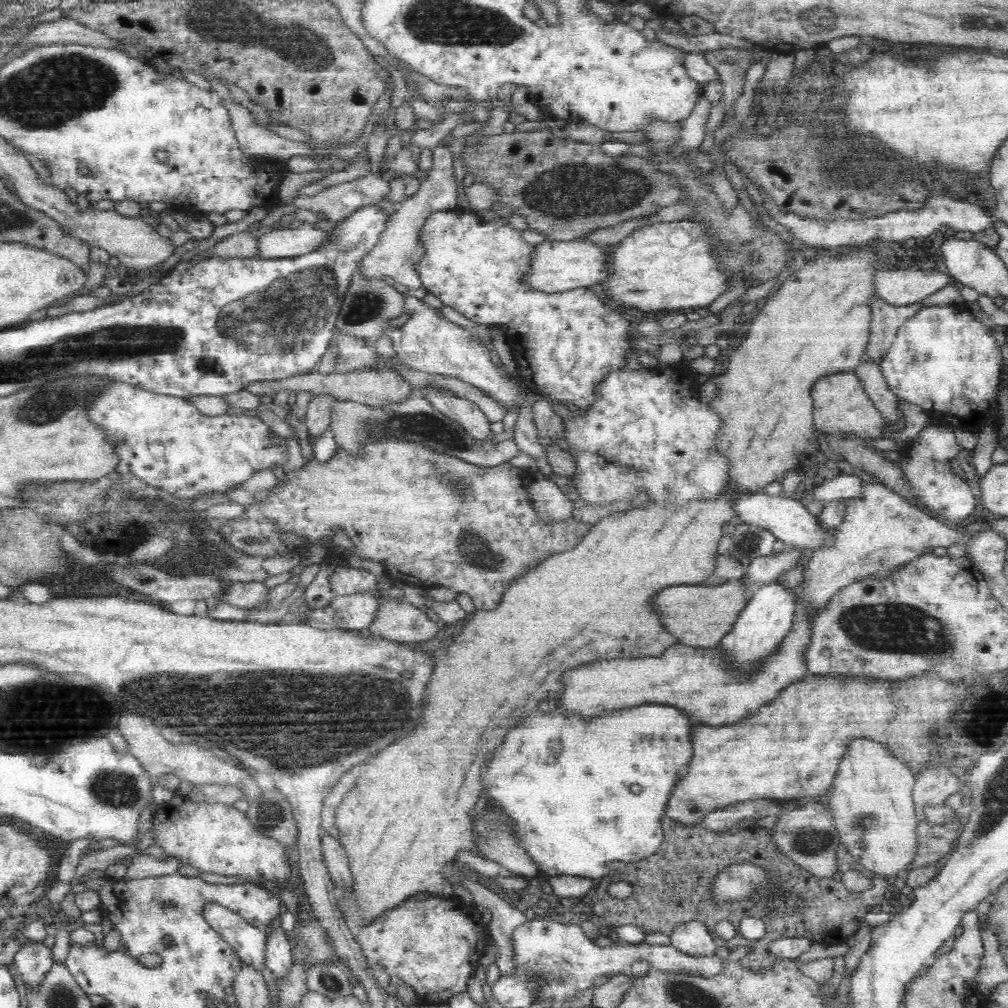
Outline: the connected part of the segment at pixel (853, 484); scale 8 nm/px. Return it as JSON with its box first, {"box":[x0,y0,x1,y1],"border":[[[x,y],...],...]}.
{"box":[811,474,866,504],"border":[[[858,474],[837,475],[824,484],[819,485],[811,500],[818,500],[826,504],[835,498],[854,498],[862,494],[862,490],[866,488],[866,482],[862,480],[862,476]]]}

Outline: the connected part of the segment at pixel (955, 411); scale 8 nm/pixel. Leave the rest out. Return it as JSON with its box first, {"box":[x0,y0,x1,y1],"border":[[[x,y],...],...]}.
{"box":[879,304,1006,442],"border":[[[952,304],[925,306],[918,314],[905,320],[897,328],[894,340],[879,363],[890,390],[898,398],[917,404],[938,422],[970,432],[974,436],[986,428],[992,428],[996,440],[1002,442],[1002,434],[1006,430],[1004,410],[998,403],[1004,384],[1000,379],[1002,362],[1004,356],[1000,353],[998,340],[994,338],[993,326],[976,320],[964,305]]]}

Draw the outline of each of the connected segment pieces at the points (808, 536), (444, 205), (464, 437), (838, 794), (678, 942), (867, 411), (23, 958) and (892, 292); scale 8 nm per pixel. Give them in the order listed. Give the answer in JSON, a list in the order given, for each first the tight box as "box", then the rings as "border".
[{"box":[736,493,838,553],"border":[[[764,493],[754,494],[754,496],[742,496],[736,504],[736,509],[740,513],[737,522],[752,523],[770,530],[776,538],[782,540],[787,548],[799,548],[799,550],[809,550],[812,553],[824,548],[834,548],[838,542],[836,527],[826,525],[818,515],[812,514],[803,503],[795,502],[795,500],[769,497]]]},{"box":[364,143,457,289],"border":[[[441,143],[433,150],[433,166],[428,178],[422,182],[416,194],[401,202],[398,212],[386,221],[376,244],[367,252],[364,258],[364,273],[369,278],[389,279],[410,289],[423,287],[418,264],[426,256],[426,245],[420,234],[432,214],[457,209],[452,153],[448,147],[449,145]]]},{"box":[329,391,522,467],"border":[[[416,391],[399,401],[384,401],[377,405],[362,404],[354,400],[332,399],[329,404],[329,415],[330,432],[334,436],[337,448],[352,458],[366,458],[366,446],[368,444],[372,446],[372,442],[392,442],[392,440],[417,444],[434,454],[451,456],[480,467],[500,466],[500,464],[509,463],[510,460],[514,460],[514,458],[518,458],[522,454],[522,450],[520,450],[513,438],[498,442],[498,444],[492,442],[491,437],[486,438],[484,442],[474,442],[474,439],[470,438],[458,423],[446,416],[442,411],[436,409],[436,406],[432,404],[428,397],[424,397],[422,393]]]},{"box":[827,744,922,884],"border":[[[854,744],[848,755],[841,765],[839,776],[834,778],[834,786],[828,792],[830,800],[827,800],[840,842],[850,851],[853,861],[873,874],[874,878],[897,880],[901,884],[910,866],[918,858],[920,848],[918,825],[922,820],[918,819],[913,797],[915,776],[906,769],[906,765],[894,761],[879,744]]]},{"box":[669,921,717,956],"border":[[[682,921],[669,934],[671,945],[689,955],[715,956],[717,938],[698,921]]]},{"box":[812,372,885,439],"border":[[[854,372],[834,374],[818,380],[812,392],[814,399],[813,420],[815,429],[831,438],[877,439],[885,430],[883,416],[874,408],[867,397],[860,379]]]},{"box":[13,940,54,987],"border":[[[42,940],[22,944],[13,960],[27,987],[33,987],[54,964],[52,948]]]},{"box":[872,266,953,308],"border":[[[902,266],[876,270],[872,274],[872,286],[876,294],[894,308],[920,302],[953,282],[953,277],[943,266],[927,270]]]}]

